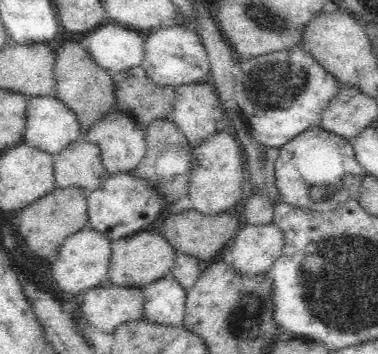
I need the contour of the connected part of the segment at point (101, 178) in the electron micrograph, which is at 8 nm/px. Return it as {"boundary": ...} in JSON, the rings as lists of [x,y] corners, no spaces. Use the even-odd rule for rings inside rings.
{"boundary":[[[84,138],[52,155],[56,188],[78,186],[90,193],[103,186],[108,174],[100,156],[99,147]]]}

